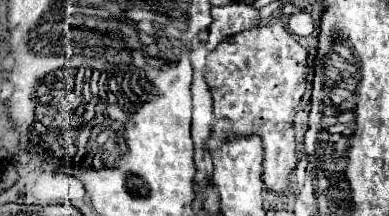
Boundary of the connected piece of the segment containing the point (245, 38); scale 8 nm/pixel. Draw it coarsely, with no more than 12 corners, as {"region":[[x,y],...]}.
{"region":[[281,16],[223,40],[203,80],[215,118],[263,140],[287,196],[307,50]]}

